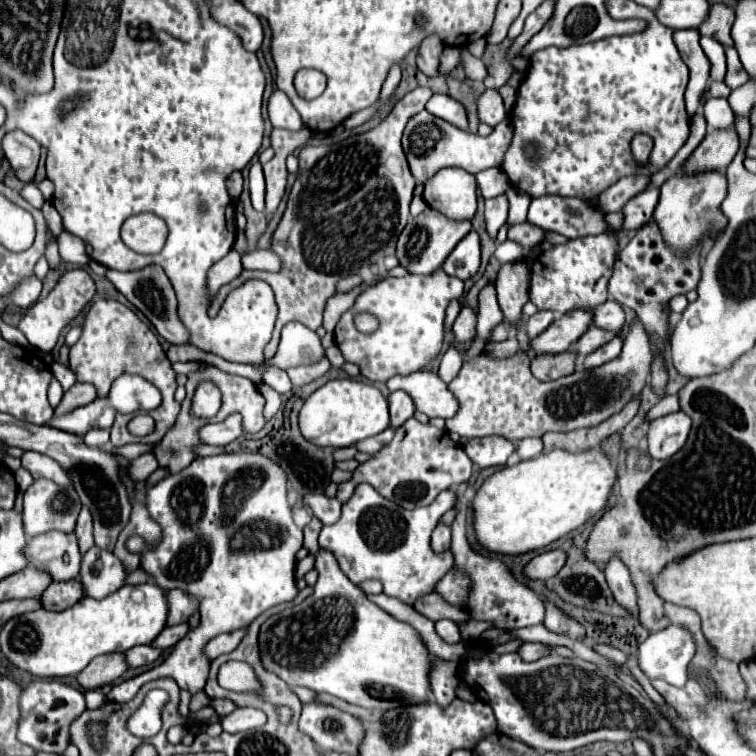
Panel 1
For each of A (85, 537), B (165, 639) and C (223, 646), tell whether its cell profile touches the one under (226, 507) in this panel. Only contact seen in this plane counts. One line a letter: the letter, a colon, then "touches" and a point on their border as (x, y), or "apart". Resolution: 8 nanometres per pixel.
A: apart
B: touches (181, 639)
C: touches (217, 635)

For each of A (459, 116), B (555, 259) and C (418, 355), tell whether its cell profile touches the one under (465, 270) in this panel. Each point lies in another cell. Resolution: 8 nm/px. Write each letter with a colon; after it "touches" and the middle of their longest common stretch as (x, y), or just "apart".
A: apart
B: apart
C: touches (451, 275)

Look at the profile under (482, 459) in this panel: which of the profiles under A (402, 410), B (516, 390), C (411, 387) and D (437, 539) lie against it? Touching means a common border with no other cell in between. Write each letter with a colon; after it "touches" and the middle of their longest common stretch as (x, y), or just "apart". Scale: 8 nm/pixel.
A: apart
B: touches (493, 435)
C: apart
D: apart

